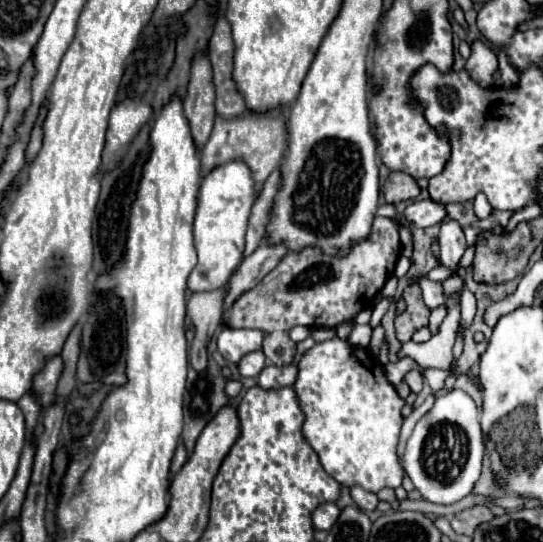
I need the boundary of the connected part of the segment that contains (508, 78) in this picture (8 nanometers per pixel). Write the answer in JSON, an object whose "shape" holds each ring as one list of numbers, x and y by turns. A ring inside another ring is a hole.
{"shape":[[501,50,498,52,497,56,501,76,496,81,495,85,501,85,502,87,516,85,517,81,519,81,519,73,509,64,506,53]]}

